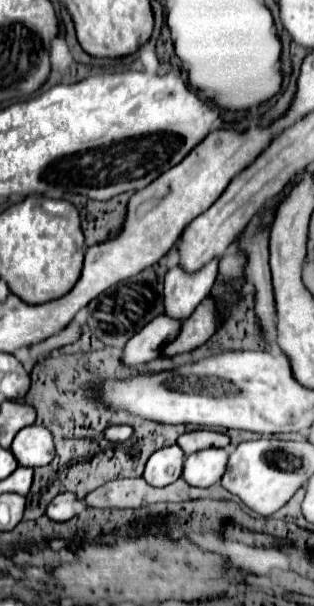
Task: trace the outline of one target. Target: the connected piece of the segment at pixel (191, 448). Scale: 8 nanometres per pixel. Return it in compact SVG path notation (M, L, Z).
M191 431L191 433L181 435L177 439L177 445L185 451L185 455L191 455L207 447L227 447L229 437L215 431Z

